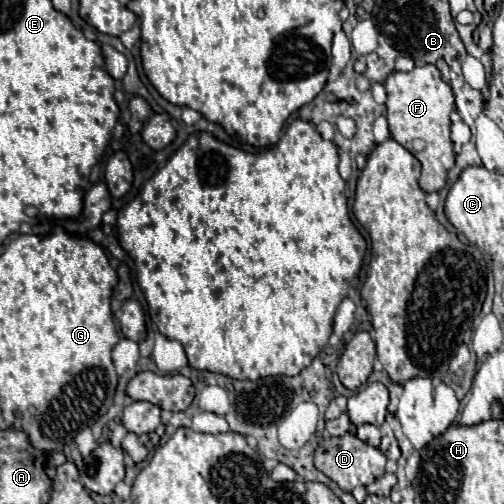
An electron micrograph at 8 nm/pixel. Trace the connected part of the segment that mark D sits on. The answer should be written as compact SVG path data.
M346 432L340 438L332 438L332 436L326 438L324 436L324 440L316 448L314 464L320 472L324 472L328 478L332 478L344 492L352 492L352 488L368 486L384 474L386 456L378 448L372 448L370 444L364 444L362 440L358 440L356 436Z

